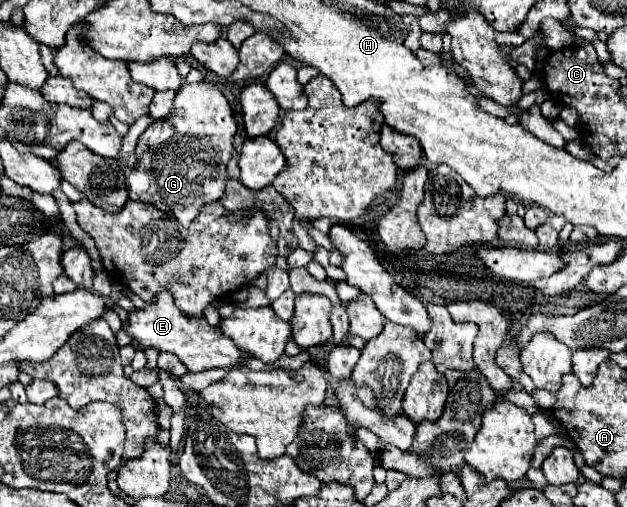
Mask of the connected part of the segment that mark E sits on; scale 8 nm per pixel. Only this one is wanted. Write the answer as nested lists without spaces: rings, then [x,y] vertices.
[[[168,290],[158,292],[154,300],[148,302],[142,310],[130,312],[122,330],[128,332],[142,350],[156,348],[160,352],[172,352],[186,364],[190,372],[202,372],[210,368],[230,368],[238,360],[248,358],[248,354],[242,354],[234,346],[234,342],[230,342],[230,338],[222,334],[218,326],[210,326],[204,318],[190,318],[182,310],[178,310]]]

